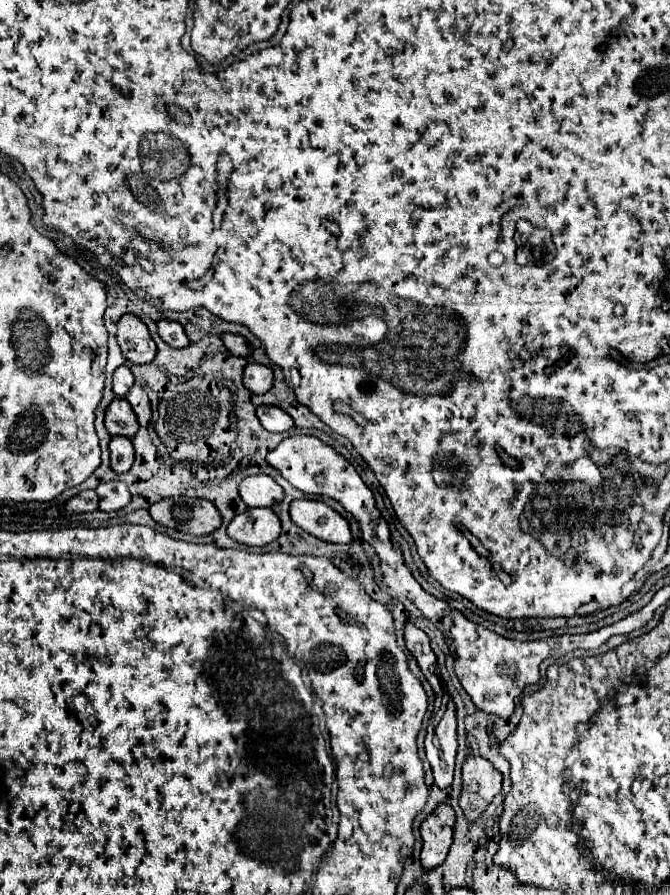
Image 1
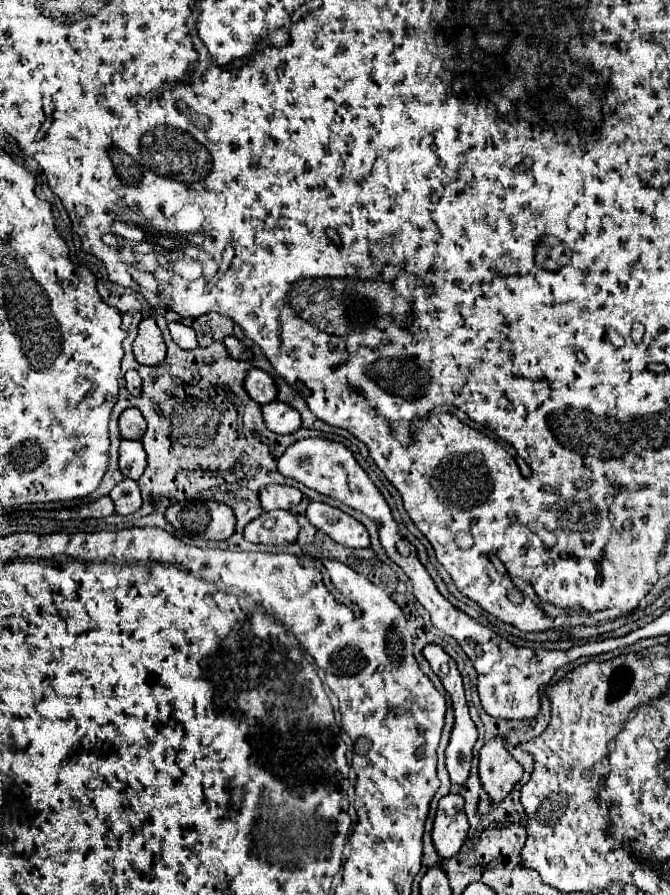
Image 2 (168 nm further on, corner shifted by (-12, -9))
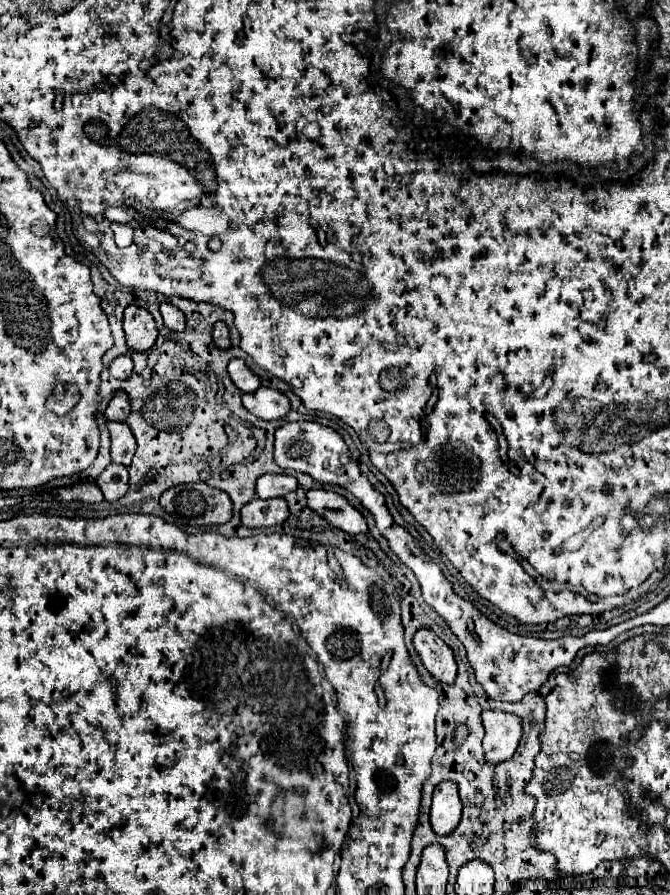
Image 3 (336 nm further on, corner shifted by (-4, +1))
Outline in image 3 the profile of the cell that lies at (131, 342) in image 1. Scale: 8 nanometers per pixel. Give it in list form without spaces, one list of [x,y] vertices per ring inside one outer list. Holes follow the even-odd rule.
[[[127,306],[123,318],[123,332],[127,338],[127,346],[137,352],[145,352],[155,344],[157,328],[153,316],[141,306]]]

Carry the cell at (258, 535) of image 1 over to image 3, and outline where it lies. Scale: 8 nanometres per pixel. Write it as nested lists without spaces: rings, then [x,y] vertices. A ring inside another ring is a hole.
[[[253,498],[249,504],[241,508],[241,522],[249,528],[263,528],[263,526],[275,526],[285,522],[289,516],[287,502],[283,498]]]

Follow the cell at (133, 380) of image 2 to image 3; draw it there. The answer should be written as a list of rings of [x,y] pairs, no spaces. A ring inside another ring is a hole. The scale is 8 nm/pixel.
[[[119,356],[119,358],[115,358],[115,360],[111,362],[111,366],[109,366],[109,372],[111,372],[115,378],[119,378],[119,380],[129,378],[129,376],[131,376],[131,370],[133,370],[133,360],[131,360],[129,356]]]

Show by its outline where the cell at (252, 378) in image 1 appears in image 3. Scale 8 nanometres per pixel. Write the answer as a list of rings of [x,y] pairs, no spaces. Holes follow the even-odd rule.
[[[233,358],[229,362],[229,376],[241,392],[253,392],[253,390],[259,388],[259,378],[239,358]]]

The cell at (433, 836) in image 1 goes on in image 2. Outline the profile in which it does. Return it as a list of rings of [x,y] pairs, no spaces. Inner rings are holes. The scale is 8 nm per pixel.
[[[447,794],[437,806],[433,824],[433,846],[441,860],[449,860],[459,854],[469,832],[469,822],[463,810],[463,798],[459,794]]]

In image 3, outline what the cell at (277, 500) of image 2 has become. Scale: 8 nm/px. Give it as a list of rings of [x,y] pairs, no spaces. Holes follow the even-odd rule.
[[[263,474],[257,480],[257,496],[259,498],[277,498],[293,492],[297,488],[297,480],[289,474]]]

